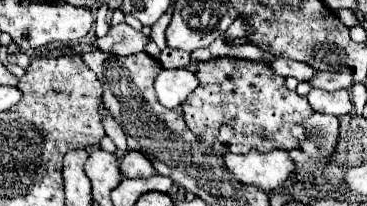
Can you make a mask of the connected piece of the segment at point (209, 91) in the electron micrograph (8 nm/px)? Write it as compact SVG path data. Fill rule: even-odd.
M233 56L197 62L199 88L181 104L185 124L199 136L207 154L247 154L251 150L291 150L305 140L303 122L315 112L305 96L289 90L285 78L265 62L249 62Z

